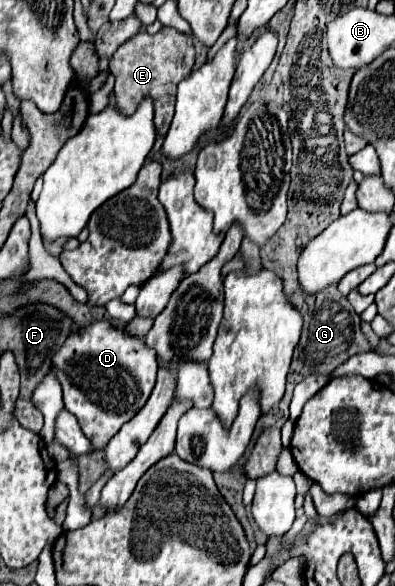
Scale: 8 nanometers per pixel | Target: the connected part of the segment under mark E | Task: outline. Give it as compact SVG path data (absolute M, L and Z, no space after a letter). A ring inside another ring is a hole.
M160 28L158 34L150 36L146 32L138 32L134 38L124 42L110 60L110 74L116 78L114 96L116 108L122 114L134 114L140 98L152 96L154 100L154 126L158 134L166 134L174 116L174 100L176 100L176 86L180 80L188 78L194 66L194 44L190 34L182 34L174 28Z

